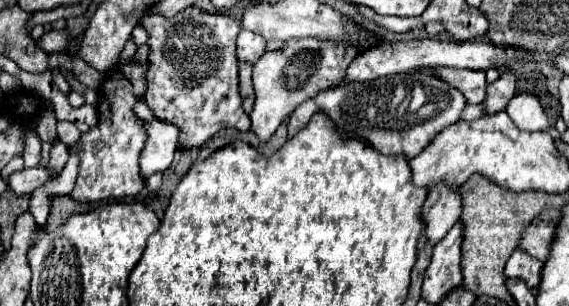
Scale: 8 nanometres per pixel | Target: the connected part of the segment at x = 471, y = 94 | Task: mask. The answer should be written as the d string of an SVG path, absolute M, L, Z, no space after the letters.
M439 68L435 70L439 78L443 78L449 86L461 90L469 104L481 104L487 98L487 76L479 70L465 68Z

